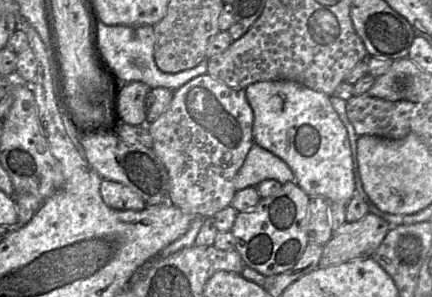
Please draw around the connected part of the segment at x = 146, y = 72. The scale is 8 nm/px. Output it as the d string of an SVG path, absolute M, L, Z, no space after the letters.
M100 22L98 24L98 31L101 51L123 83L141 81L147 84L150 89L164 87L176 90L193 78L207 73L209 58L206 57L197 66L188 70L178 73L161 71L154 60L155 36L152 25L108 26Z

